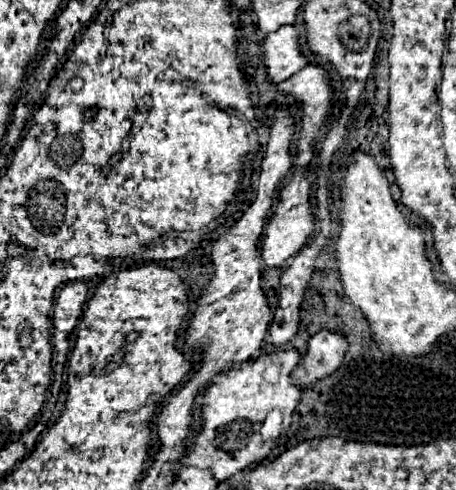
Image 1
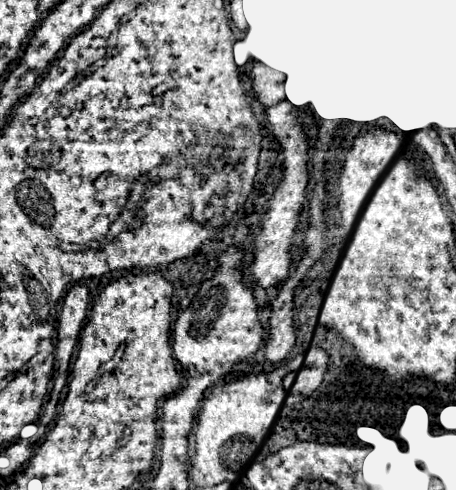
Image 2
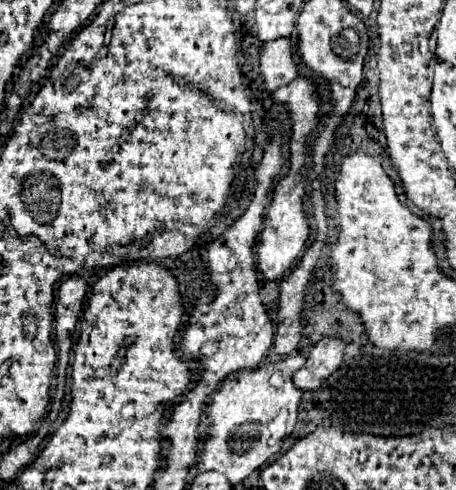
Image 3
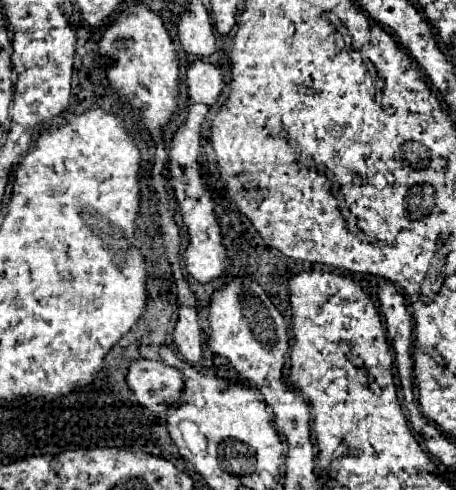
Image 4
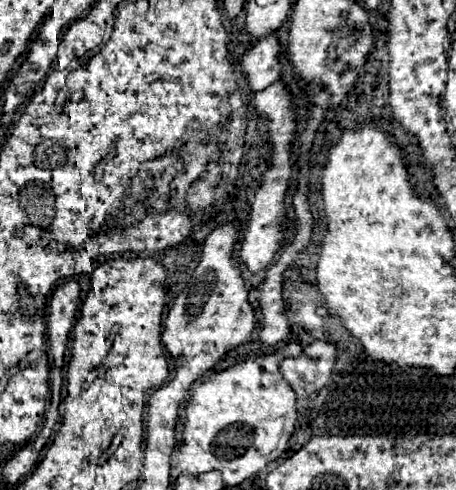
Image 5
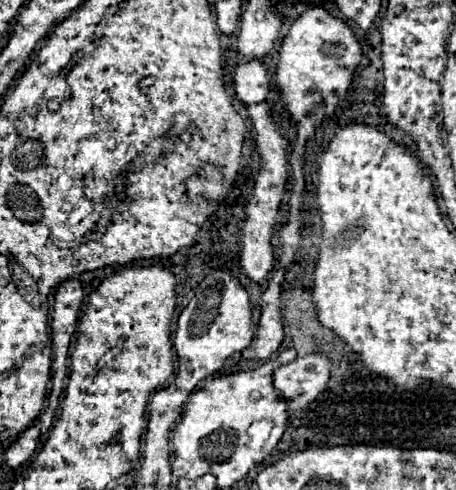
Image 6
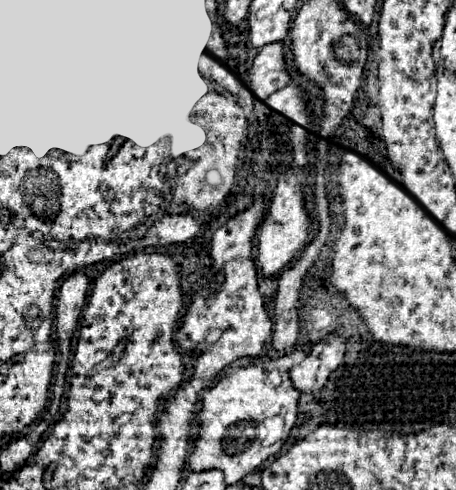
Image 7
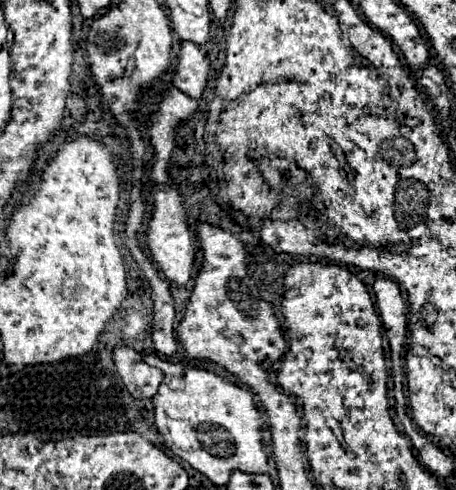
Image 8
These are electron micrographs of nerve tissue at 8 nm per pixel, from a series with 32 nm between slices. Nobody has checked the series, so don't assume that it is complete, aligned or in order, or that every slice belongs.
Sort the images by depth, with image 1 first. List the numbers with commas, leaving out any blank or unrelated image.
1, 3, 7, 8, 5, 2, 6, 4

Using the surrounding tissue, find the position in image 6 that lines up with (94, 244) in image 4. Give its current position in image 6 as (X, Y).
(358, 247)

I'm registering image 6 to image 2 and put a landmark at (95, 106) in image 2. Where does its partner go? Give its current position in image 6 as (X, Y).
(82, 97)

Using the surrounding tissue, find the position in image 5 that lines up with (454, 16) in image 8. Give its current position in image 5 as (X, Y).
(6, 18)

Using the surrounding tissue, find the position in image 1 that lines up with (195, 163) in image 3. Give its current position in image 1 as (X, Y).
(193, 171)

